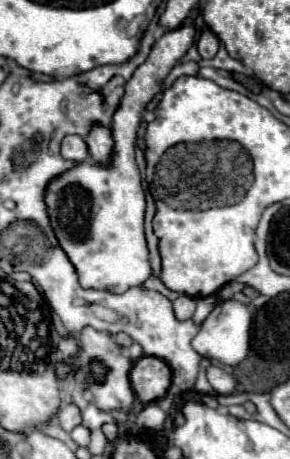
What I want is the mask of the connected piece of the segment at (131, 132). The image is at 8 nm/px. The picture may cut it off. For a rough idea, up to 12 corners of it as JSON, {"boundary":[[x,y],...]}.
{"boundary":[[165,30],[125,84],[115,156],[49,184],[59,244],[83,288],[151,276],[135,162],[141,110],[187,54]]}

